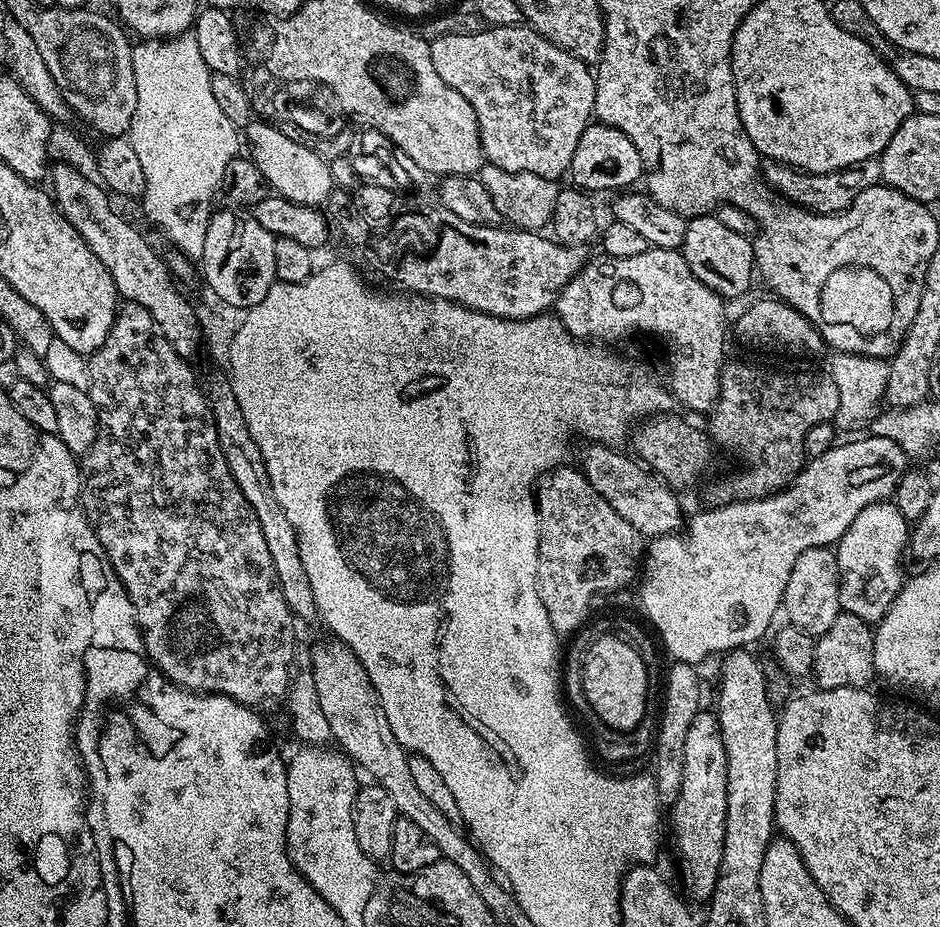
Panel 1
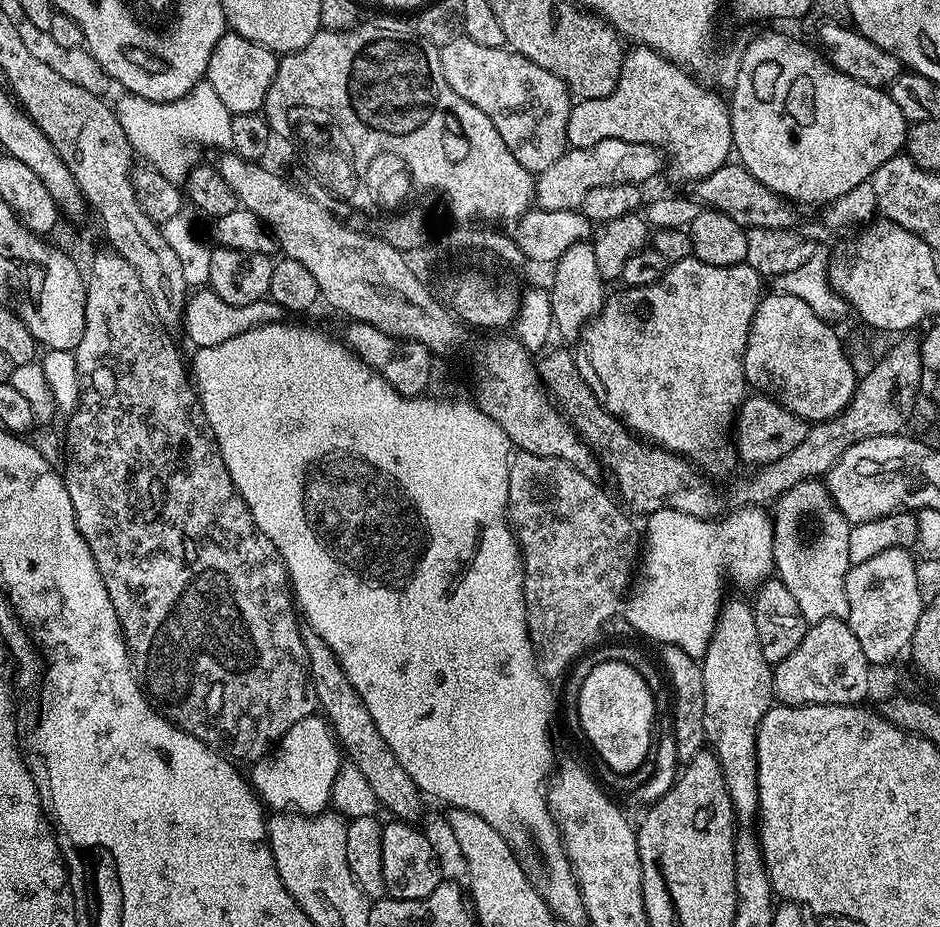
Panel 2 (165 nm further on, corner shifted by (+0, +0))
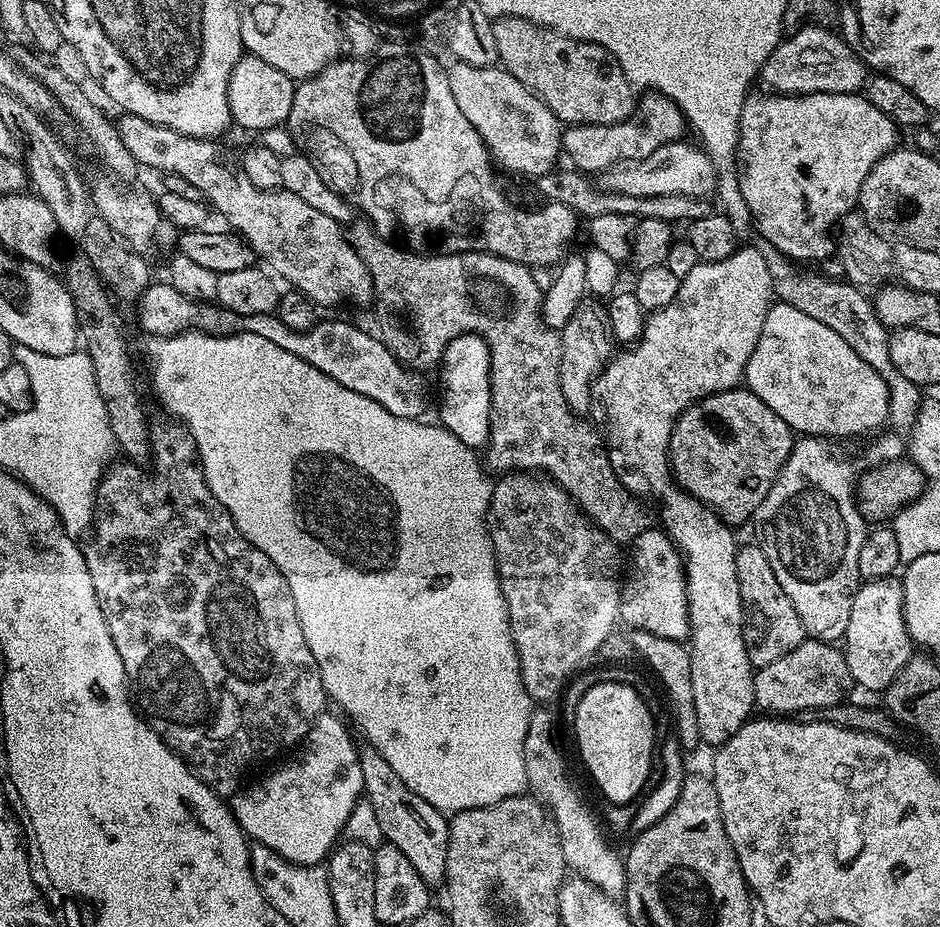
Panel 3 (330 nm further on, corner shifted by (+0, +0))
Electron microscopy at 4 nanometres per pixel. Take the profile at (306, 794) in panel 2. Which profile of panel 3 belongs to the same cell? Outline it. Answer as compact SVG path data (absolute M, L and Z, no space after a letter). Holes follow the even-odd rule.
M322 714L312 724L311 730L295 753L297 756L289 764L282 765L277 772L270 773L265 780L260 780L257 784L249 783L241 787L240 791L230 797L234 818L249 841L270 846L274 854L291 864L323 865L341 839L346 822L356 803L362 799L364 791L358 744L352 741L352 736L348 733L349 725L339 715L328 715Z

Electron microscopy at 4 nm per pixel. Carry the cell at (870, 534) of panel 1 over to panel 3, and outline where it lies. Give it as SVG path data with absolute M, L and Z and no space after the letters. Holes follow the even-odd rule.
M899 579L865 580L857 588L842 651L855 687L880 694L894 682L898 670L914 655L914 645L904 621L904 586Z

